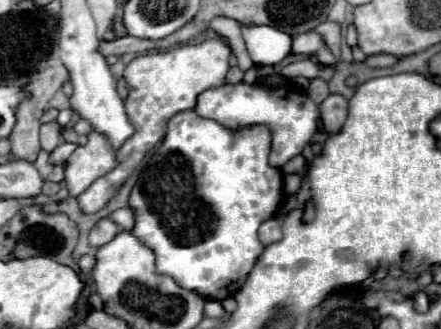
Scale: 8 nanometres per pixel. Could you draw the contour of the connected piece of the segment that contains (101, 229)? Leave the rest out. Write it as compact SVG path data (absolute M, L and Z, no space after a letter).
M102 218L90 232L90 246L100 248L100 246L108 244L118 232L120 232L120 228L110 218Z

